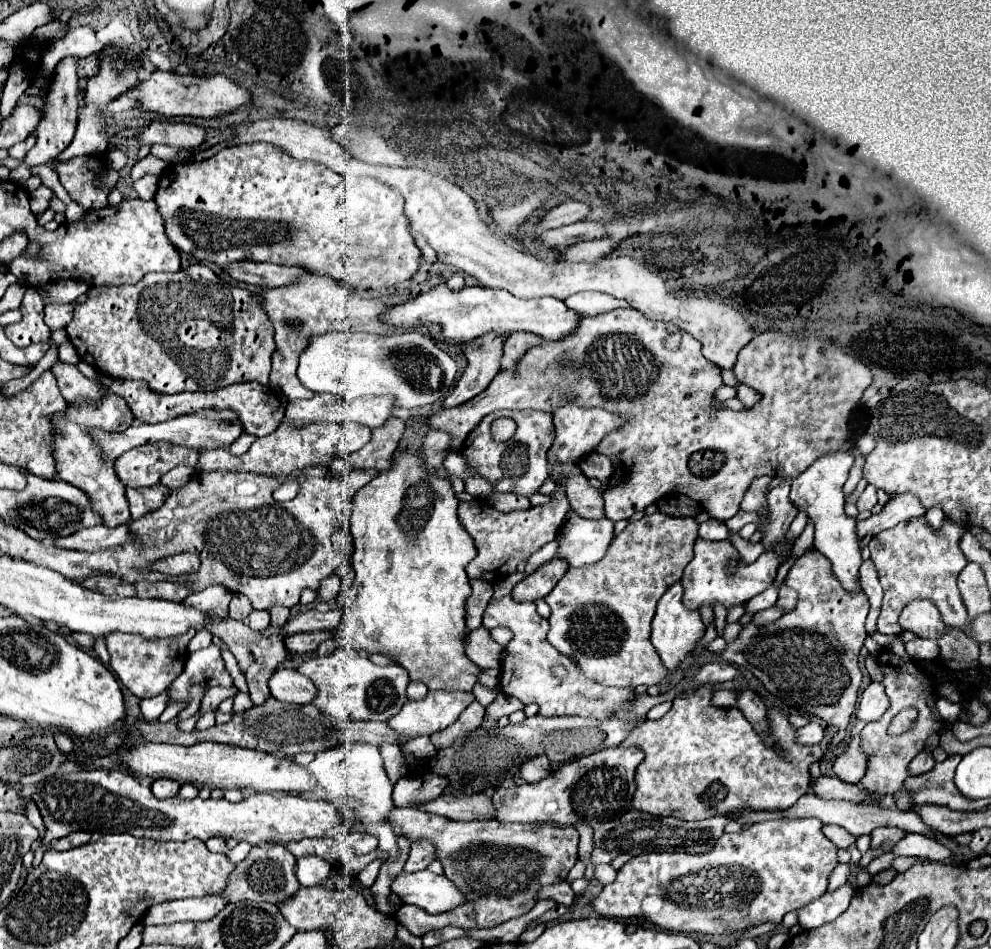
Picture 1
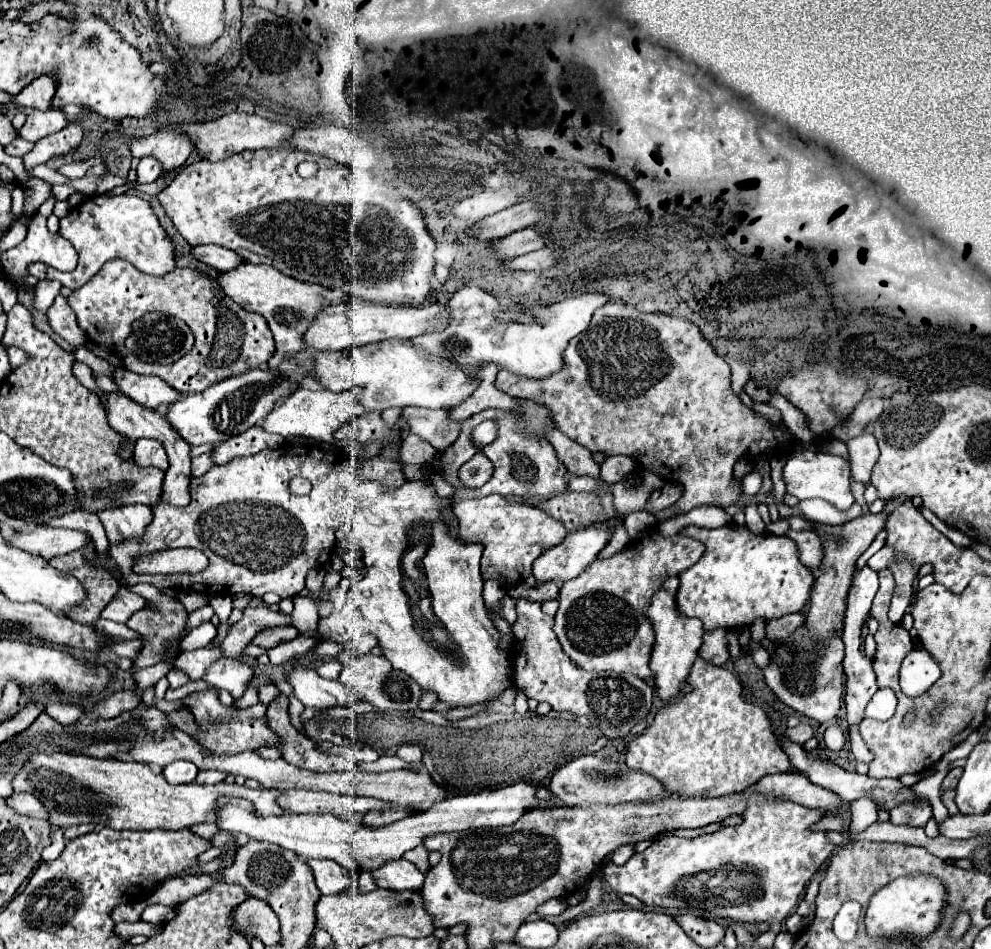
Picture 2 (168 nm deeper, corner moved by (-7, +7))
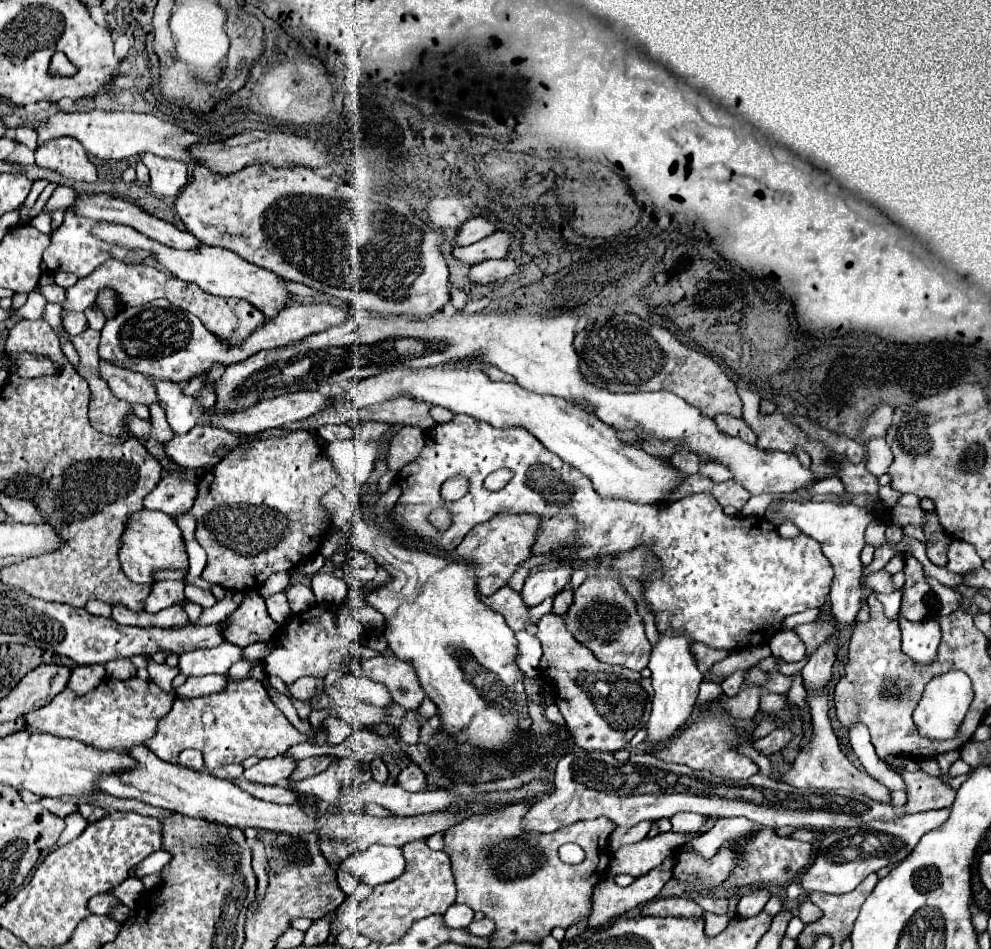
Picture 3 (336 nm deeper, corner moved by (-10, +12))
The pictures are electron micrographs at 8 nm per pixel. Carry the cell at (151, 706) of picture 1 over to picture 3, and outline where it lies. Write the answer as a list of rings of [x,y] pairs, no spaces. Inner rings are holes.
[[[222,643],[214,649],[198,649],[180,655],[180,673],[186,677],[208,675],[208,673],[228,673],[228,669],[242,659],[242,649],[230,643]]]

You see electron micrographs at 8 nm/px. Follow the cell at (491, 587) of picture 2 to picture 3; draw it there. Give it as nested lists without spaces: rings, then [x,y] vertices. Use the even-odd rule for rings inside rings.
[[[508,587],[498,589],[494,595],[482,597],[480,599],[492,607],[498,609],[500,615],[504,615],[506,625],[514,632],[526,631],[528,625],[534,625],[542,615],[552,611],[552,599],[546,599],[544,603],[540,603],[538,607],[527,607],[523,602],[520,593],[510,591]]]

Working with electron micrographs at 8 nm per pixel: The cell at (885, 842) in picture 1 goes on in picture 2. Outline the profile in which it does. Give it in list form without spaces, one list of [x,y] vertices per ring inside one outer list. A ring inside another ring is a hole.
[[[907,802],[907,806],[897,806],[889,814],[891,814],[889,822],[895,826],[905,824],[905,826],[923,828],[931,818],[931,806],[927,802]]]

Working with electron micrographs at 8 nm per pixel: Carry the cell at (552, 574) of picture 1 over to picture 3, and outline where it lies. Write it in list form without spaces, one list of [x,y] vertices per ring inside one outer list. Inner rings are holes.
[[[564,589],[562,593],[558,593],[558,597],[554,597],[554,613],[556,615],[564,615],[568,609],[570,609],[570,605],[572,605],[572,597],[574,597],[574,593],[572,593],[572,589]]]

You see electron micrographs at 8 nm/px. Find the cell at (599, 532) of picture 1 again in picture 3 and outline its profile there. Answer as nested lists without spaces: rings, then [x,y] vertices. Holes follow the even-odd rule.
[[[560,563],[554,571],[536,571],[530,573],[524,581],[524,587],[520,591],[526,605],[540,605],[548,597],[556,597],[570,581],[572,567],[568,563]]]

